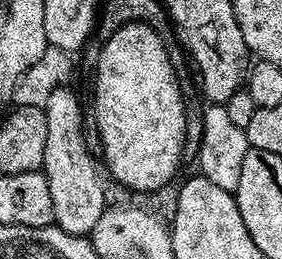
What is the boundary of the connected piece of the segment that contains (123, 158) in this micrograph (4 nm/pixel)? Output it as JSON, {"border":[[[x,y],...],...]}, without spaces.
{"border":[[[141,21],[127,22],[121,29],[107,34],[108,42],[98,49],[100,58],[94,70],[96,76],[96,129],[104,144],[104,161],[112,177],[120,185],[136,193],[152,193],[160,189],[180,169],[184,140],[188,137],[188,113],[180,94],[177,66],[170,59],[168,48],[155,29]]]}

